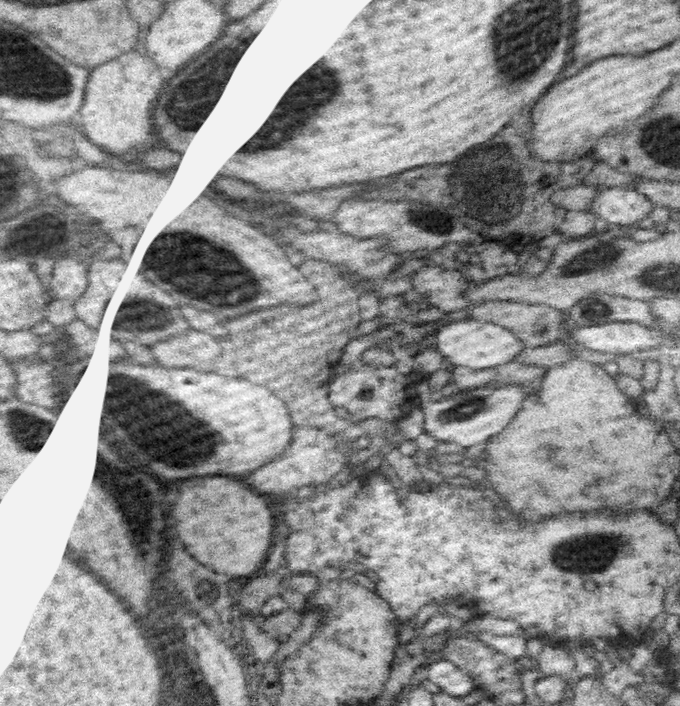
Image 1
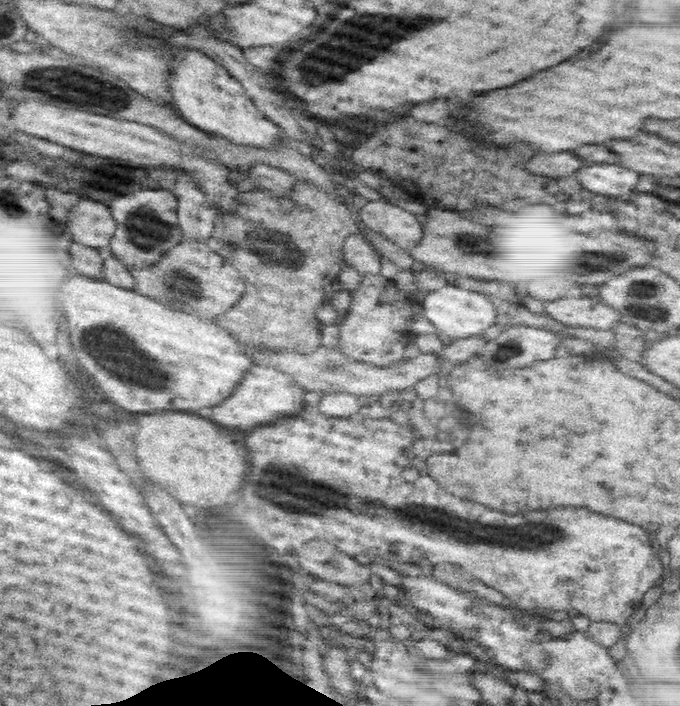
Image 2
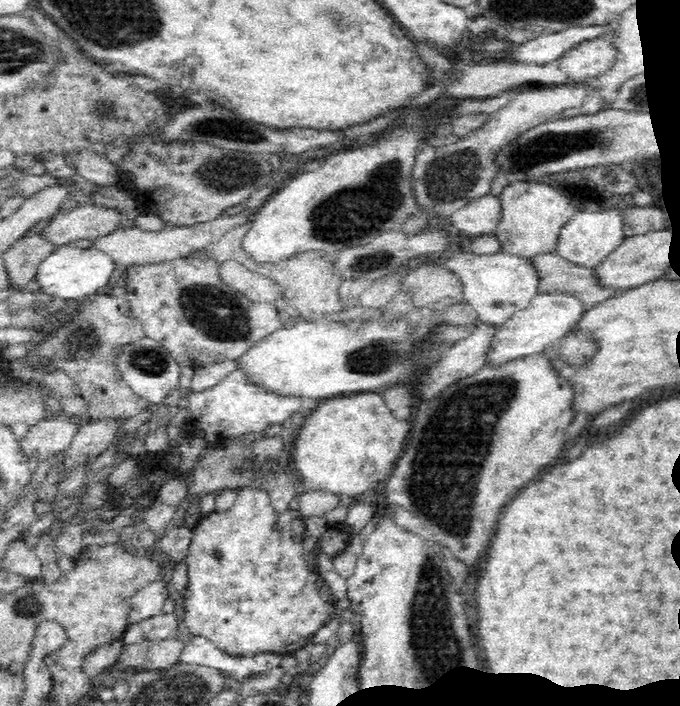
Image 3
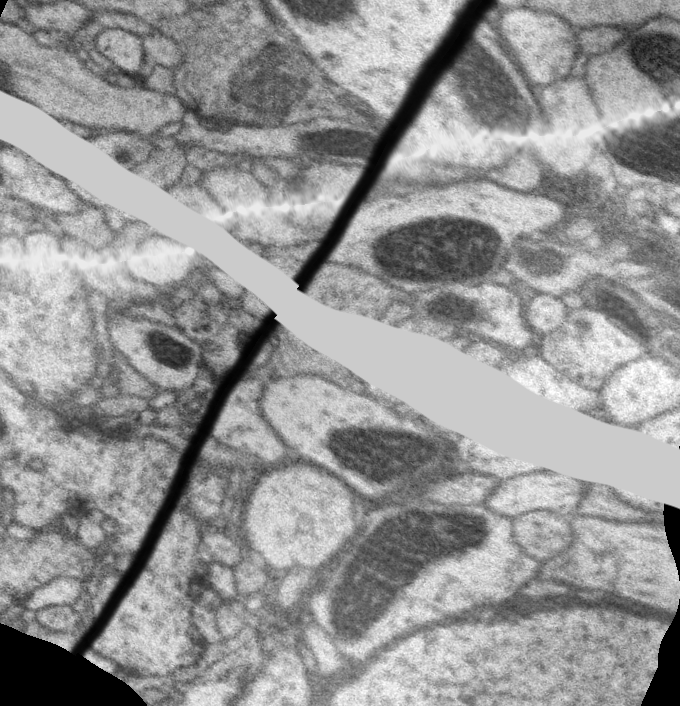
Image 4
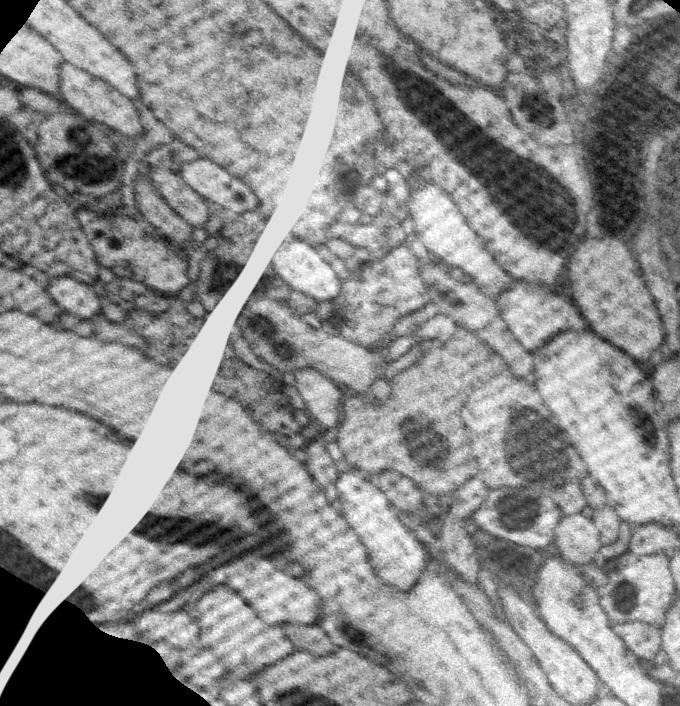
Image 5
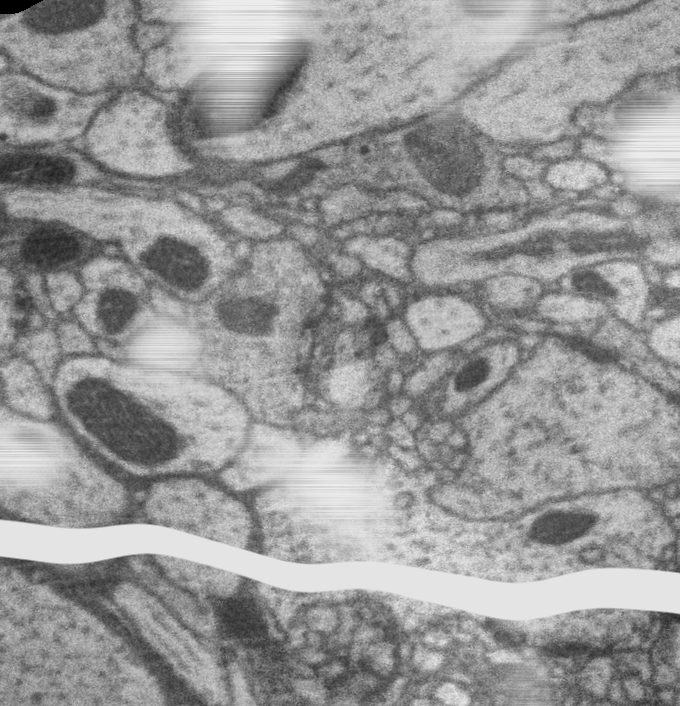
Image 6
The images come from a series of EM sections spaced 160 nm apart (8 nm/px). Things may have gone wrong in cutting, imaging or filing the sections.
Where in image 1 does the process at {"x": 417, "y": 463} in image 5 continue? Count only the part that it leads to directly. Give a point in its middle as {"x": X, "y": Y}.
{"x": 296, "y": 351}

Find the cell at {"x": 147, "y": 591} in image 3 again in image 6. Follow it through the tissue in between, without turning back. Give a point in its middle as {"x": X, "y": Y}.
{"x": 459, "y": 696}

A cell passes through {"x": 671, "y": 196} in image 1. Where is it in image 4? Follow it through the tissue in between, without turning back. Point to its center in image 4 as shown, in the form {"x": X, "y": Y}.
{"x": 66, "y": 16}

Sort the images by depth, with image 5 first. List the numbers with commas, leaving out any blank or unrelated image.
5, 2, 6, 1, 4, 3

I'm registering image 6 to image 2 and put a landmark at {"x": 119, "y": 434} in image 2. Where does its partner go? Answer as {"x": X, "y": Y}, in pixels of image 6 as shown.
{"x": 114, "y": 500}

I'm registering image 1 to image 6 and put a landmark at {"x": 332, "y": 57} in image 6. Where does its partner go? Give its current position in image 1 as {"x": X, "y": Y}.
{"x": 392, "y": 89}

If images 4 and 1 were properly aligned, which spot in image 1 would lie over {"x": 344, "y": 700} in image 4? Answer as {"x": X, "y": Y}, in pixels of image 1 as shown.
{"x": 136, "y": 672}

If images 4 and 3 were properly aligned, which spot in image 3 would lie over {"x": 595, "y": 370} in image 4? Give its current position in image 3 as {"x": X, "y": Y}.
{"x": 551, "y": 239}

